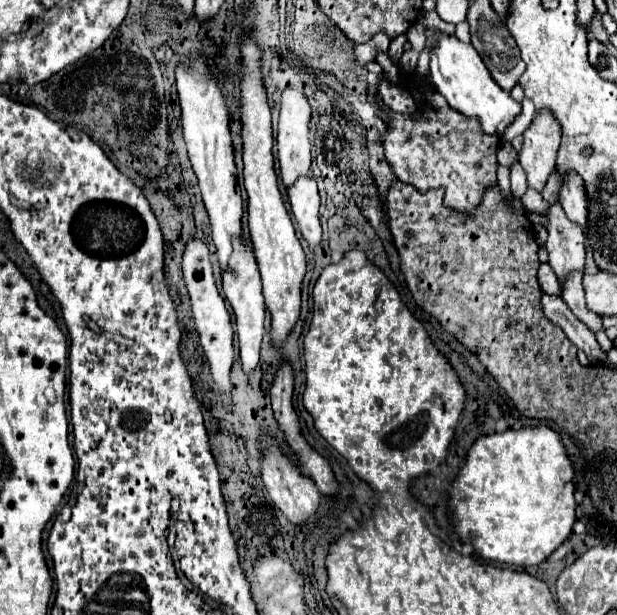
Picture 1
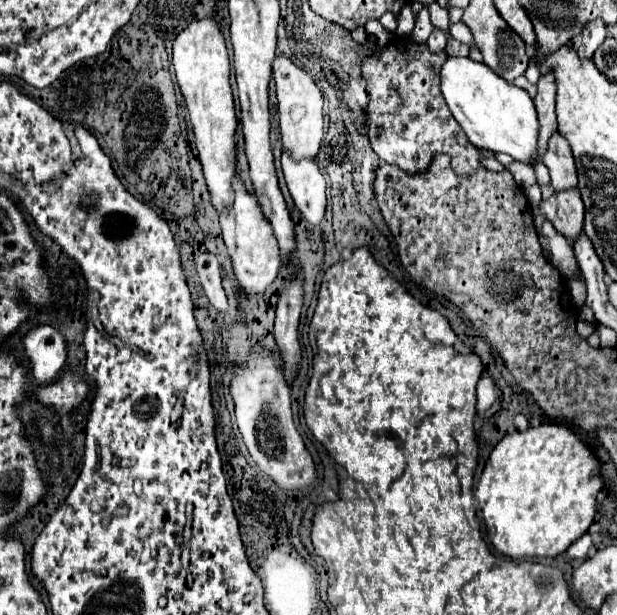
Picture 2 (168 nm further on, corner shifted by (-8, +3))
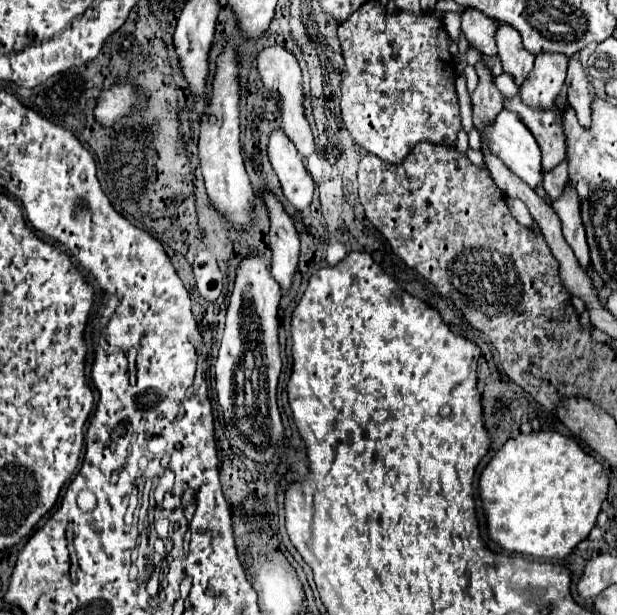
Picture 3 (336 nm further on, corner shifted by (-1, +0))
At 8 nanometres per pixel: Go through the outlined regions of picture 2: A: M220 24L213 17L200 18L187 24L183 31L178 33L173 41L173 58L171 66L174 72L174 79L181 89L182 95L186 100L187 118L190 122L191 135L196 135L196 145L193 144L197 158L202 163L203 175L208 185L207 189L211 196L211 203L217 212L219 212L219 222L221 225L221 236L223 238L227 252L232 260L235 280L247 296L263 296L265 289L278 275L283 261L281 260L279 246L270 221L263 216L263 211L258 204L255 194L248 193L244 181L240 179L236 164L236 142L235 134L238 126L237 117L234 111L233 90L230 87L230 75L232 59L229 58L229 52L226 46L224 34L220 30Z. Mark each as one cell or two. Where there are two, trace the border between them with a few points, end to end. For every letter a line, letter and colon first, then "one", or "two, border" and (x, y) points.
A: two, border (237, 172), (231, 180), (231, 187), (234, 191), (233, 201), (219, 212)

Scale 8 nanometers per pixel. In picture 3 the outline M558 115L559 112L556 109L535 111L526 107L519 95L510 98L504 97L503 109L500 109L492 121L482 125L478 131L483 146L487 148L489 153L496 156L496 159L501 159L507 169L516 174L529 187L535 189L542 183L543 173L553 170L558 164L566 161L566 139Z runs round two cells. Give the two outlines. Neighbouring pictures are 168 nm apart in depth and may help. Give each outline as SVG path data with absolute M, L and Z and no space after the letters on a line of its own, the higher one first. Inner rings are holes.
M519 95L504 97L504 108L516 112L537 140L542 153L542 173L547 173L566 161L566 139L558 119L558 110L532 110L526 107Z
M503 107L499 113L496 113L492 121L482 125L478 131L483 146L487 148L489 153L496 156L496 159L501 159L507 169L516 174L525 184L535 189L536 186L542 183L542 153L539 144L537 144L537 140L535 140L529 128L523 124L516 112Z

